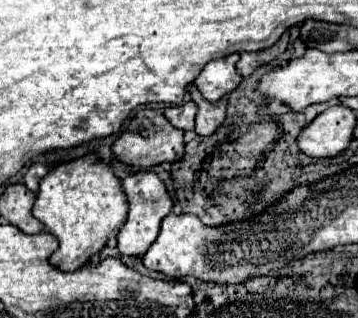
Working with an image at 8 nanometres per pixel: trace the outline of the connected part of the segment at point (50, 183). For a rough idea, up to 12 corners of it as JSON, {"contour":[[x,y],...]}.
{"contour":[[95,153],[39,181],[33,215],[83,267],[127,219],[121,179]]}

